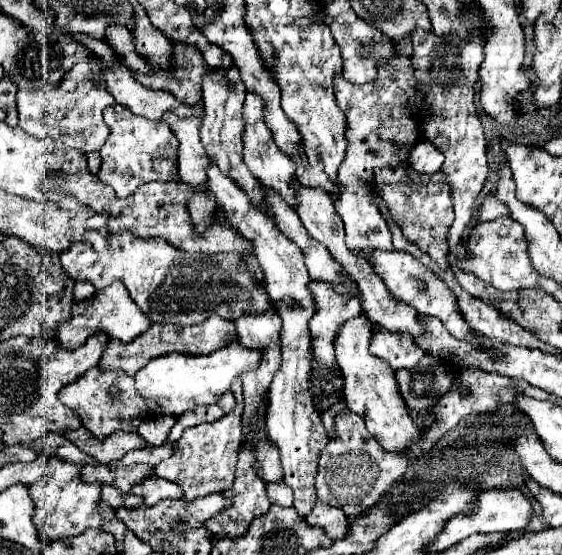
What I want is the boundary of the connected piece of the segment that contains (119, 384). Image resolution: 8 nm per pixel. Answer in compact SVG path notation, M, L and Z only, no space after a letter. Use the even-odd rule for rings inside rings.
M96 366L90 372L86 372L86 378L88 380L76 380L76 382L64 386L60 390L60 400L66 406L70 406L72 410L76 410L76 414L80 414L82 426L88 428L96 438L106 438L114 430L134 432L140 426L140 422L144 418L148 418L148 406L140 398L140 394L136 392L132 376L122 374L122 370L108 370L108 368ZM110 386L120 388L120 400L118 402L110 402L110 398L108 398Z

